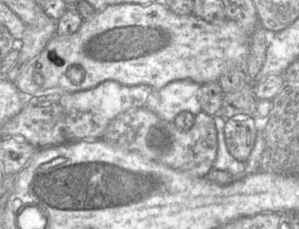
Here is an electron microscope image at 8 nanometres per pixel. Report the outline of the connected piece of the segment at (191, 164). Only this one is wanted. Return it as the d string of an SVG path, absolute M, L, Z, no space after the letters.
M145 107L132 109L114 118L101 139L196 177L205 177L213 169L218 149L214 118L203 111L195 116L195 122L189 130L182 131L174 122L162 120Z

